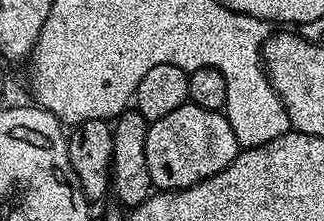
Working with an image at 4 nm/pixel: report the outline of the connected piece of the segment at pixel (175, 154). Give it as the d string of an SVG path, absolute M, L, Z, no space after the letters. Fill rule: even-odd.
M192 103L175 107L171 115L163 115L163 119L152 122L147 131L147 171L151 171L153 188L157 191L186 189L195 183L205 181L211 175L227 168L239 152L235 139L235 131L231 131L231 123L224 112L215 109L204 109Z

